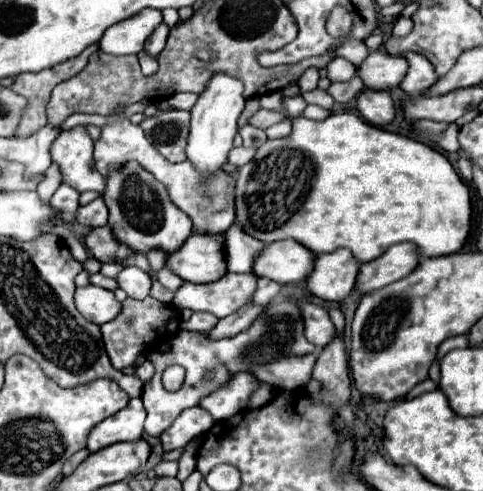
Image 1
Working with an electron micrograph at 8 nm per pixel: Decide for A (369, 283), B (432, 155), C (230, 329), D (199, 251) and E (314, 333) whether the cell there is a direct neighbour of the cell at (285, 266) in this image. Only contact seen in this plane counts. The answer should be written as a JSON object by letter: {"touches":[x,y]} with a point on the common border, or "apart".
{"A":"apart","B":{"touches":[296,242]},"C":"apart","D":"apart","E":"apart"}

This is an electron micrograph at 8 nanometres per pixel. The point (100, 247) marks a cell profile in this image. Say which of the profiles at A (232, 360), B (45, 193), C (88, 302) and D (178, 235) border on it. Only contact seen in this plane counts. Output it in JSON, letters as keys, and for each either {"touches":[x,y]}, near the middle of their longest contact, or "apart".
{"A":"apart","B":"apart","C":"apart","D":{"touches":[120,239]}}

